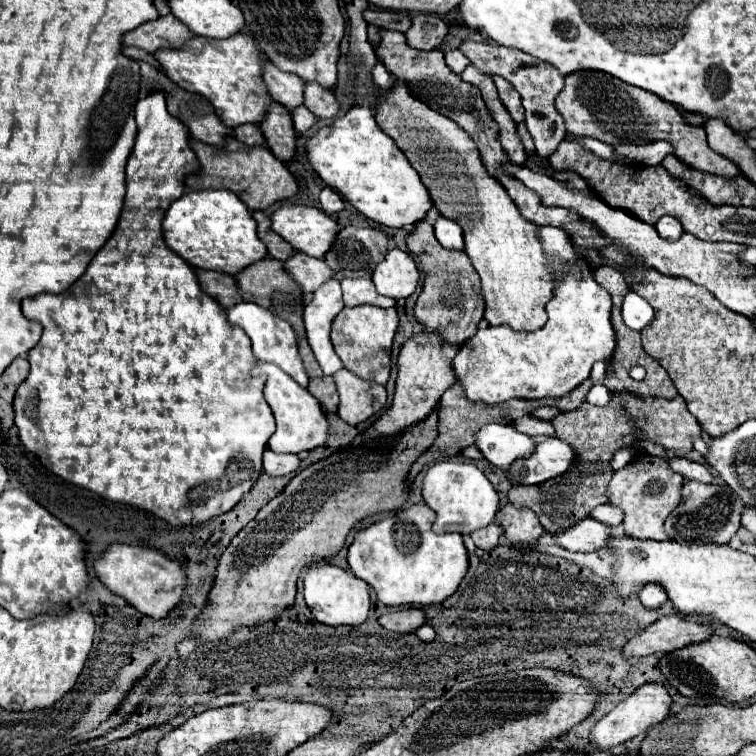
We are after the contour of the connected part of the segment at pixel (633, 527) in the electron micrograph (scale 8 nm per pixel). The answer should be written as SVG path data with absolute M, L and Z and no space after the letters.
M635 455L623 469L615 471L609 483L609 495L611 495L611 505L623 507L625 511L625 519L623 519L625 533L637 539L667 541L669 537L663 529L663 523L667 515L679 505L683 483L685 483L683 475L675 473L669 467L667 459L653 455Z

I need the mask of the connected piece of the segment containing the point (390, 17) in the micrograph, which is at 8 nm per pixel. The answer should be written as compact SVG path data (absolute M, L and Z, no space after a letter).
M367 9L365 21L381 29L391 29L391 31L401 31L401 33L405 33L407 27L411 27L411 17L407 13L395 13L395 11Z

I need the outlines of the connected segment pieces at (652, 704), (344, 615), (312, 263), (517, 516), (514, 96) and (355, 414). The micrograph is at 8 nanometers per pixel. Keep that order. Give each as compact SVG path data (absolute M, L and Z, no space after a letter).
M645 683L641 685L633 695L629 695L625 701L621 701L609 715L605 715L591 733L591 743L595 743L601 749L609 749L621 743L627 743L629 739L645 733L651 725L661 723L665 717L669 717L669 709L671 709L671 695L669 691L661 685L661 683Z
M315 563L305 575L305 601L319 623L325 625L361 625L369 613L369 585L351 571L329 563Z
M293 253L293 257L285 261L285 269L289 271L289 275L293 275L293 279L303 289L305 295L311 295L323 283L335 277L335 273L329 269L329 265L323 259L315 259L303 253Z
M511 503L503 505L497 511L495 519L503 527L505 539L511 543L511 547L521 549L521 551L527 551L545 533L545 529L541 527L541 523L533 511L517 509Z
M495 75L493 81L495 81L497 91L499 91L499 97L501 97L503 105L509 109L513 121L515 121L515 123L521 123L525 117L523 117L523 105L521 105L519 93L515 91L515 87L513 87L507 79L503 79L503 77L499 77L499 75Z
M341 369L333 375L341 403L339 403L339 417L349 425L357 425L373 417L381 411L387 403L385 387L365 381L355 373Z

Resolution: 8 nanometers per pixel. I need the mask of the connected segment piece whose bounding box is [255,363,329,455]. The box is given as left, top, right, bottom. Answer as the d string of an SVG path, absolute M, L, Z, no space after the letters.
M259 363L255 367L255 373L265 373L267 383L265 383L265 401L269 403L277 431L269 439L269 449L275 453L301 453L301 451L313 451L321 447L327 441L329 435L329 421L327 415L319 403L307 389L303 389L297 381L293 381L281 367L273 363Z

